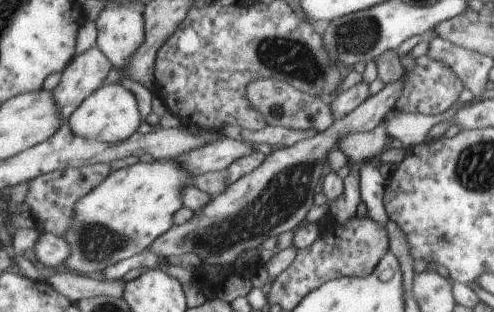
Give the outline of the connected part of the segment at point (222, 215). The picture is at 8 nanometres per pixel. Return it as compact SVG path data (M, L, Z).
M405 74L400 79L384 85L346 117L333 120L328 129L317 132L311 138L298 140L290 147L270 152L258 167L229 185L224 193L213 198L188 223L174 224L170 231L156 239L149 249L164 257L192 254L219 272L232 267L241 253L260 248L262 241L267 237L278 237L280 233L290 231L303 221L306 211L312 207L312 196L316 193L318 185L316 181L322 177L326 157L334 149L336 141L340 141L348 133L372 131L388 110L395 109L395 103L404 87L404 79Z

